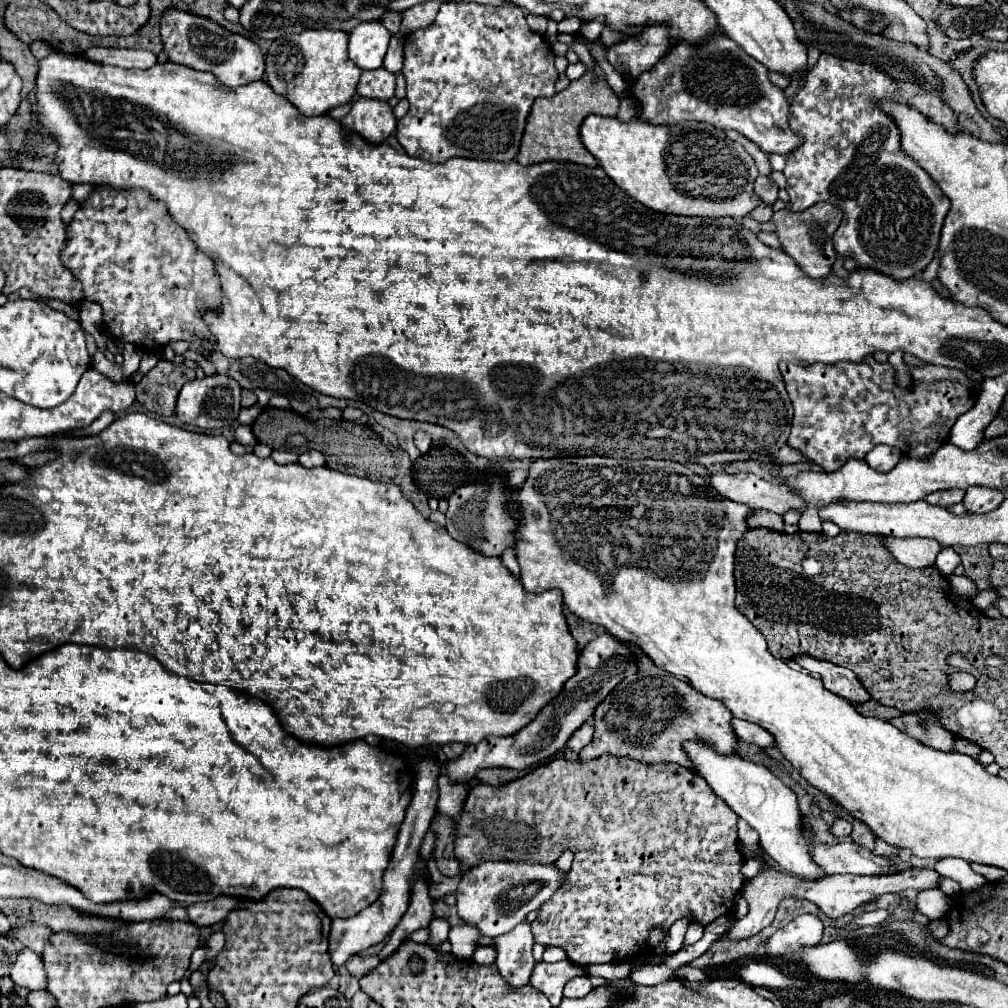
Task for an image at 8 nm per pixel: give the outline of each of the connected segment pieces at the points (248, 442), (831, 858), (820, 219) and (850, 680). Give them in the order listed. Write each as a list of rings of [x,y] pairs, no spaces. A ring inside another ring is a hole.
[[[239,426],[237,432],[235,432],[235,440],[241,442],[241,444],[245,444],[245,446],[255,446],[257,444],[251,426]]]
[[[813,842],[813,862],[817,862],[825,874],[873,876],[897,872],[891,868],[889,860],[873,854],[857,842],[839,842],[833,846]]]
[[[819,202],[817,206],[811,206],[803,212],[791,212],[787,208],[773,214],[773,222],[777,226],[777,236],[785,248],[785,252],[801,266],[809,278],[827,278],[831,274],[833,262],[837,258],[837,252],[833,248],[833,234],[841,222],[843,214],[837,206],[829,202]]]
[[[797,656],[795,662],[799,666],[803,666],[805,670],[819,672],[825,688],[829,692],[849,700],[851,704],[861,704],[861,702],[867,702],[871,698],[869,692],[857,680],[857,676],[843,666],[837,666],[837,664],[831,664],[831,662],[825,662],[825,660],[817,660],[817,658],[811,658],[811,656]]]

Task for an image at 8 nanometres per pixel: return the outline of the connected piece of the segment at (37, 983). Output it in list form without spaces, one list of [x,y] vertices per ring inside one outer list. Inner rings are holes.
[[[25,948],[17,956],[17,962],[15,962],[13,970],[11,970],[11,980],[17,986],[27,988],[27,990],[47,990],[47,974],[45,974],[43,962],[29,948]]]

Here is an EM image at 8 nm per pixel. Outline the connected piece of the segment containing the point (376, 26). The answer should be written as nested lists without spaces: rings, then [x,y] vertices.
[[[363,22],[349,34],[349,58],[361,70],[375,70],[383,66],[391,34],[377,22]]]

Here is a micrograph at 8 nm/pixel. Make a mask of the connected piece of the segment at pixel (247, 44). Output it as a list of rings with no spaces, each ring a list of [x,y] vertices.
[[[171,8],[163,14],[161,38],[165,46],[163,50],[167,52],[171,62],[183,64],[183,66],[189,66],[201,72],[211,72],[223,86],[237,88],[237,86],[245,86],[249,82],[263,78],[265,56],[261,48],[253,40],[233,34],[207,18],[193,16],[187,12],[179,12],[177,8]]]

